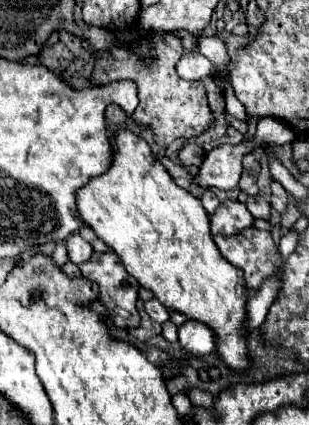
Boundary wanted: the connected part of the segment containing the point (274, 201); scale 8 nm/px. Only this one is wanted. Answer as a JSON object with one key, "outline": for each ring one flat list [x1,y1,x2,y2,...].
{"outline":[[272,180,270,188,272,188,270,204,272,204,280,214,284,214,284,212,288,210,288,192,284,190,284,186,282,186,278,180]]}

